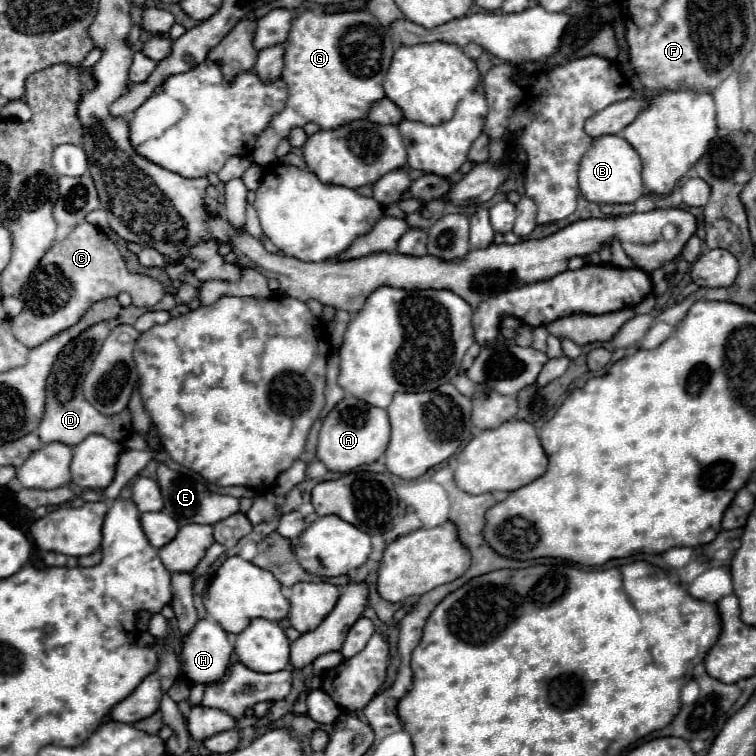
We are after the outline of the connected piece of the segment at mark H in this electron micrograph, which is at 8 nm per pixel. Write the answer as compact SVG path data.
M200 619L196 623L196 627L192 629L192 633L184 637L184 643L182 643L182 673L192 683L218 681L226 673L232 651L234 651L234 647L228 641L228 633L216 621Z

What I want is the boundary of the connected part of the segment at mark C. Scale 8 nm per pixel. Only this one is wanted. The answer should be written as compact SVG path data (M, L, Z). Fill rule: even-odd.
M80 223L66 239L46 251L22 287L20 299L24 309L12 319L14 337L30 349L38 347L60 331L76 325L92 303L116 297L122 291L130 293L132 305L136 307L154 307L164 297L164 287L156 279L128 271L118 247L102 229Z

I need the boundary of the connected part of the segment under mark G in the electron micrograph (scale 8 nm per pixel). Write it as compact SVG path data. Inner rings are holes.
M306 9L302 15L294 17L292 31L288 35L288 47L284 53L284 71L282 79L288 85L288 101L282 113L278 113L270 125L264 129L264 133L258 137L256 147L252 151L252 157L258 165L266 167L276 161L276 147L294 127L304 127L306 123L316 123L322 129L338 129L340 125L348 125L348 121L356 121L360 117L366 117L370 107L384 99L382 81L390 67L394 45L390 39L388 29L368 11L344 11L344 13L316 13Z

